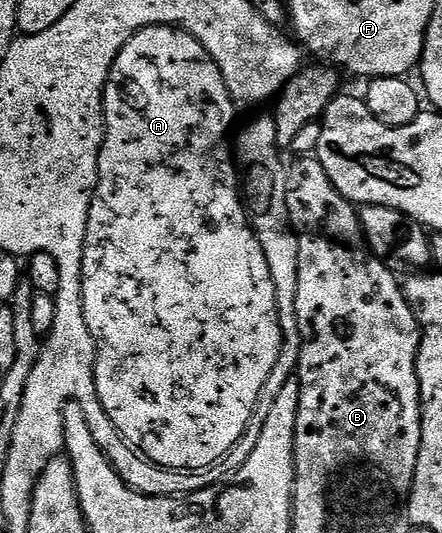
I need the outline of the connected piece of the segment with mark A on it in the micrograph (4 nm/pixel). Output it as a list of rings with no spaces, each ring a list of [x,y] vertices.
[[[143,27],[136,34],[131,35],[126,45],[118,53],[118,57],[112,63],[108,71],[108,80],[104,86],[104,144],[100,146],[100,160],[98,161],[98,177],[96,178],[96,194],[92,196],[88,224],[86,225],[86,241],[82,253],[82,305],[86,325],[96,342],[96,388],[98,397],[102,401],[102,409],[106,409],[106,417],[114,421],[118,433],[127,441],[130,446],[135,447],[149,463],[155,463],[158,467],[177,473],[196,473],[192,471],[204,471],[207,467],[215,465],[219,459],[227,460],[232,452],[236,450],[236,444],[246,433],[250,425],[250,417],[258,405],[258,397],[262,393],[262,385],[266,385],[266,377],[274,370],[274,364],[278,362],[280,350],[282,349],[282,329],[278,317],[278,305],[274,293],[274,281],[270,277],[270,265],[266,265],[266,257],[262,253],[262,245],[256,240],[256,233],[252,224],[248,222],[248,213],[245,204],[242,202],[242,183],[236,180],[238,175],[238,163],[234,158],[234,143],[228,140],[228,134],[232,131],[232,118],[238,111],[237,104],[233,103],[232,95],[226,89],[226,81],[218,69],[218,65],[208,56],[206,49],[192,35],[175,27]]]

